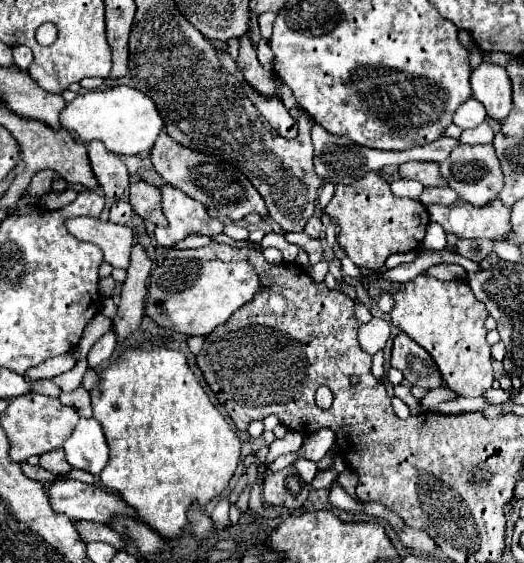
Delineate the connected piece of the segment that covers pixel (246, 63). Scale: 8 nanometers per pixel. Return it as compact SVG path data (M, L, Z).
M243 36L239 42L241 42L241 50L239 50L239 58L237 58L237 68L241 70L245 82L251 84L251 88L255 92L259 92L267 98L275 96L275 74L271 70L265 70L259 64L255 48L247 36Z

